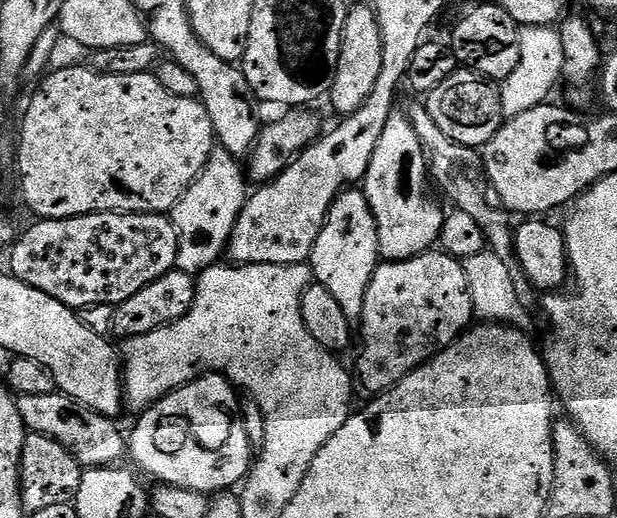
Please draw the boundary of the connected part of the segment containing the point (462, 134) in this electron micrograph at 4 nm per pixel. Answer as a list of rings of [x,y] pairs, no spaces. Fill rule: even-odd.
[[[458,67],[435,90],[428,93],[427,107],[435,126],[455,142],[468,148],[484,149],[495,138],[506,119],[501,105],[501,88],[483,74],[472,72],[469,68]]]

